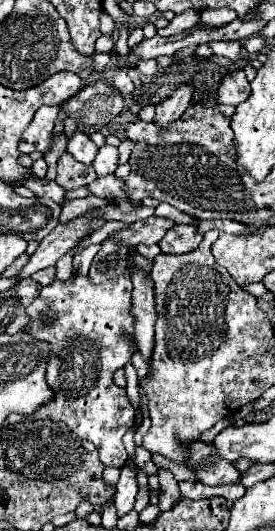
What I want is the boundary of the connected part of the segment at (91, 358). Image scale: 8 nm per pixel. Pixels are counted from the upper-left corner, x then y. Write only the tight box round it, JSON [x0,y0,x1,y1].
[23,250,153,468]

